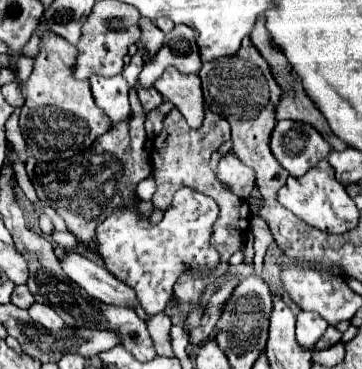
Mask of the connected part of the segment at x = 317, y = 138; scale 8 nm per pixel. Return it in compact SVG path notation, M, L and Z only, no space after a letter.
M279 120L273 134L271 134L271 152L279 160L279 164L291 174L291 176L303 176L311 166L325 160L331 152L329 142L313 128L303 122L291 122L291 120Z

